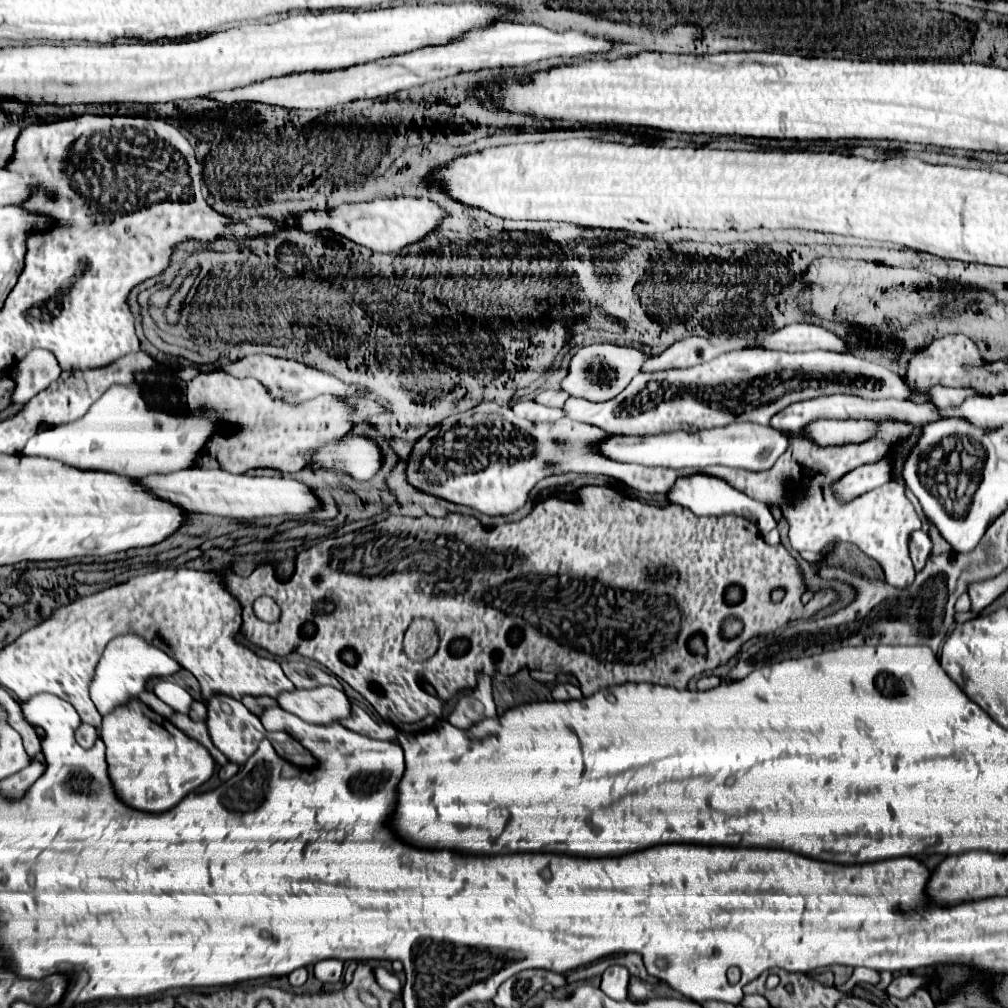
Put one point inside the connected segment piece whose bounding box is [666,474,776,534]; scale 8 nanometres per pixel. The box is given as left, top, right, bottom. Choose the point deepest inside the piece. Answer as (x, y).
(705, 495)

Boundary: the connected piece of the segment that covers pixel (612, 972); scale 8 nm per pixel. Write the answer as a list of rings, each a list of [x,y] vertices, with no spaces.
[[[613,965],[603,973],[600,989],[614,1000],[626,1000],[628,998],[628,985],[630,973],[624,966]]]

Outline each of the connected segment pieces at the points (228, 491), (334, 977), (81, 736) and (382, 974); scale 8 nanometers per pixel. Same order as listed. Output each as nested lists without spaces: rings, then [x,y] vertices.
[[[190,468],[176,470],[170,474],[150,474],[144,478],[134,478],[152,496],[174,504],[188,514],[210,514],[228,518],[260,518],[260,516],[298,516],[312,512],[320,506],[314,492],[296,480],[286,478],[252,478],[246,474],[228,474],[218,468]]]
[[[322,960],[314,966],[314,976],[320,982],[338,982],[342,976],[342,960]]]
[[[82,722],[80,728],[76,730],[76,742],[78,742],[82,748],[90,748],[90,746],[94,746],[96,738],[98,738],[98,734],[96,734],[96,728],[94,728],[92,724]]]
[[[378,966],[378,968],[374,971],[376,982],[384,988],[384,990],[390,990],[390,992],[400,992],[400,988],[402,988],[402,984],[400,984],[400,980],[396,978],[396,974],[392,974],[390,970],[386,970],[386,968],[382,968],[382,966]]]

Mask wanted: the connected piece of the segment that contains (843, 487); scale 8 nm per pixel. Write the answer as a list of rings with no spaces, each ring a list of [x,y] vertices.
[[[888,452],[878,462],[870,464],[870,466],[860,466],[860,468],[844,474],[840,480],[834,482],[832,494],[838,502],[850,502],[850,500],[858,498],[860,494],[890,482],[890,468],[892,468],[892,460],[890,460],[890,452]]]

